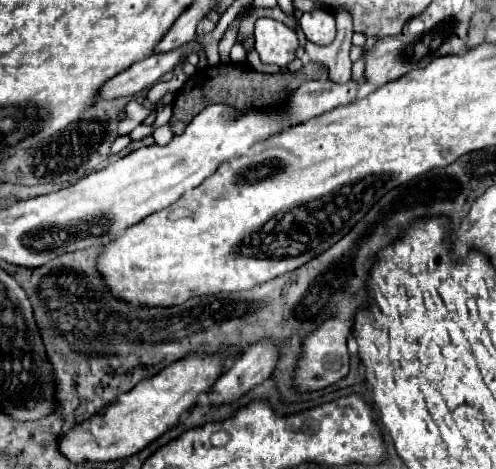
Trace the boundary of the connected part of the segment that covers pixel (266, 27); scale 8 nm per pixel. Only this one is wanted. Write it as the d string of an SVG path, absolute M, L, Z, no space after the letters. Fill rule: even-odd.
M272 18L256 20L256 52L264 64L276 64L280 68L288 66L294 60L296 48L300 46L298 36L286 24Z

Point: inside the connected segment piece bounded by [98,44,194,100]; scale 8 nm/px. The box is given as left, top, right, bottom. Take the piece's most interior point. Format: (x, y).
(143, 74)

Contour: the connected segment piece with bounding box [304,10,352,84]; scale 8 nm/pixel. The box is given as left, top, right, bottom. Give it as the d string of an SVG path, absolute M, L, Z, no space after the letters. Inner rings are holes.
M336 10L336 26L338 34L332 44L328 46L318 46L307 41L304 50L310 60L322 62L330 70L330 80L336 84L344 84L350 80L350 38L352 38L352 18L346 10Z

